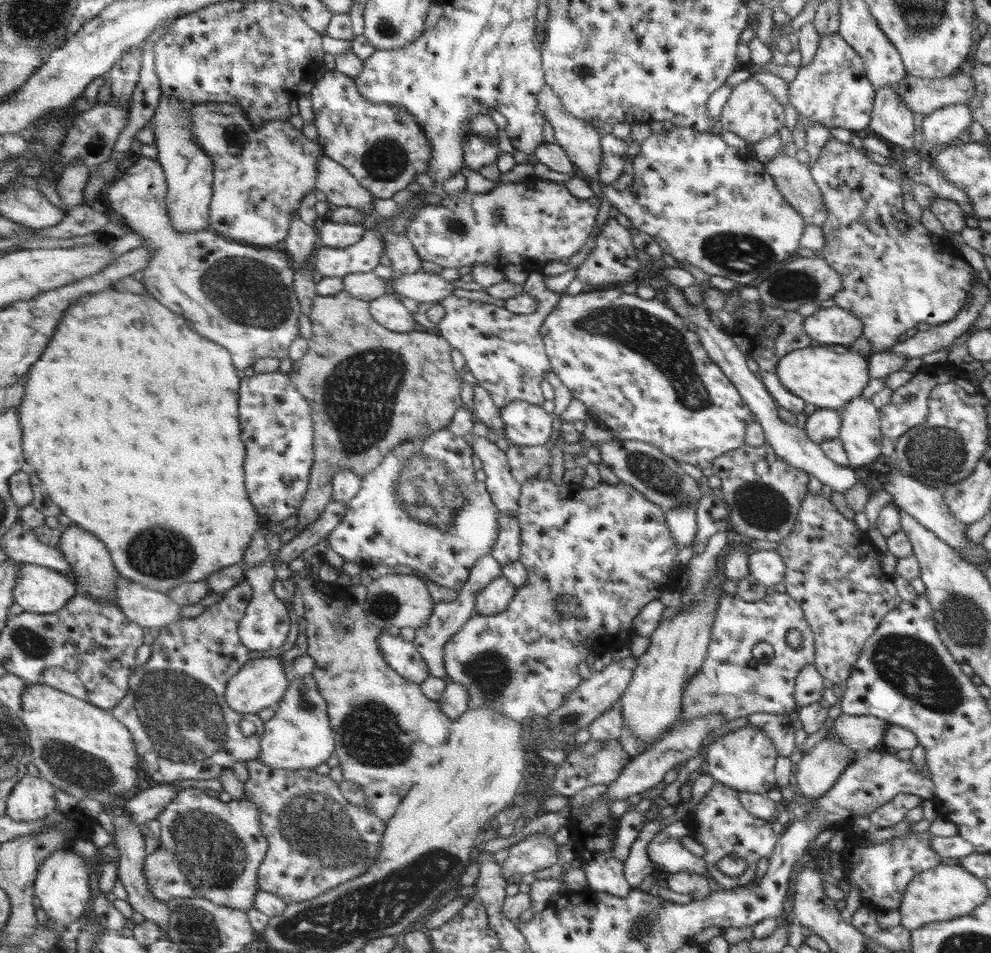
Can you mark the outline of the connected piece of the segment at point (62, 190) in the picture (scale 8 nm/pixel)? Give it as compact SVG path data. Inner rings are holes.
M73 166L69 170L65 170L63 180L55 186L57 194L61 198L61 210L67 216L71 210L83 206L83 192L85 192L85 184L89 182L89 168L85 166ZM71 208L71 210L69 210Z

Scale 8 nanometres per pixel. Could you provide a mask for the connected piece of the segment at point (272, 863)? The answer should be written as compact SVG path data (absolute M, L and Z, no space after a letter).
M253 760L245 764L251 772L249 782L245 784L245 794L249 802L255 802L261 808L261 820L265 826L265 834L269 838L269 854L261 864L261 890L269 894L281 896L289 906L297 906L301 902L313 902L337 890L337 886L345 886L355 878L361 878L369 872L369 868L377 866L381 860L381 852L385 848L387 824L381 818L375 818L367 808L351 804L341 784L337 784L331 776L319 774L315 768L305 770L289 770L275 768L267 762Z

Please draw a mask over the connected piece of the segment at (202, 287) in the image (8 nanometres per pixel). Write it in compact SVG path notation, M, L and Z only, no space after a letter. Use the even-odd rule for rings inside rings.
M137 156L137 162L131 168L125 168L117 178L115 186L103 192L103 204L113 214L121 214L125 220L125 228L131 232L141 234L143 246L151 250L149 268L143 270L143 282L151 290L153 298L157 298L163 306L169 306L177 312L183 320L195 322L201 336L229 348L233 354L233 362L239 372L245 368L253 368L259 358L271 356L283 360L291 356L291 346L301 334L299 318L303 314L301 300L297 296L295 278L297 272L289 268L287 256L277 248L261 248L261 246L247 246L237 244L231 238L219 236L213 230L203 230L197 234L181 234L173 230L171 218L167 214L167 198L169 198L169 184L165 176L165 168L159 158L151 160L145 156Z

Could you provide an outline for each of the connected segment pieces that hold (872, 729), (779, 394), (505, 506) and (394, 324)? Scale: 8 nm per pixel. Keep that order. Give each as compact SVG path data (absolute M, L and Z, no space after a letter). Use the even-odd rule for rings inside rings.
M837 716L829 734L839 736L857 754L871 754L883 748L883 738L889 722L875 716Z
M737 298L739 302L739 308L735 310L735 314L731 316L731 324L729 326L723 326L723 330L727 332L729 340L733 340L733 344L739 348L739 352L745 354L745 358L753 360L759 368L757 376L759 380L763 382L765 390L771 394L771 398L777 402L777 408L785 408L785 412L803 412L803 410L809 410L807 402L801 400L799 396L795 396L793 392L789 392L779 376L777 376L777 362L793 352L793 350L801 350L801 348L809 348L811 344L811 338L807 336L807 332L803 330L803 322L805 322L805 316L797 314L797 310L783 310L783 308L773 308L761 300L757 302L747 302L743 298ZM735 330L741 330L741 332L735 332Z
M473 432L467 434L469 444L473 446L475 454L483 460L483 470L487 474L487 488L493 494L493 502L499 510L517 512L519 516L519 502L523 494L523 484L513 476L513 468L509 464L509 454L501 450L497 442L491 438L477 436Z
M389 292L377 300L371 302L371 314L377 320L377 324L401 332L411 334L415 330L415 314L407 310L407 306L397 298L395 292Z

